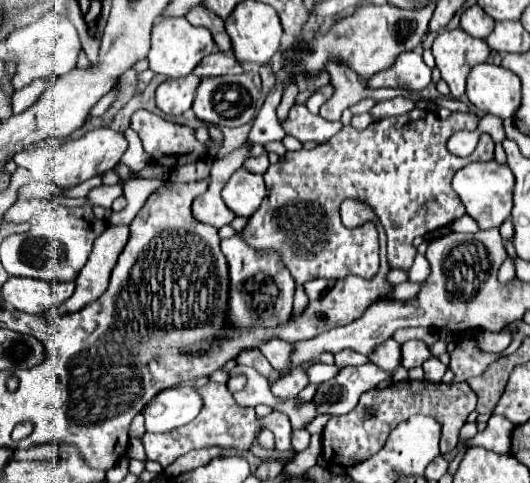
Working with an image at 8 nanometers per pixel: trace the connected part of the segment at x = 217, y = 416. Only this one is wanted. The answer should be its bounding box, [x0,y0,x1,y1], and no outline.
[141,383,293,467]

